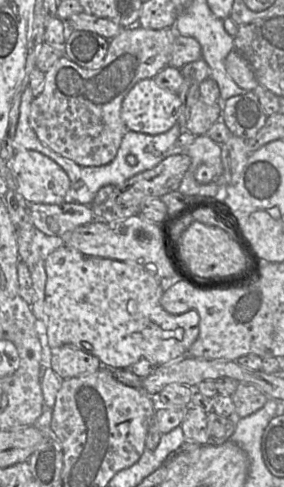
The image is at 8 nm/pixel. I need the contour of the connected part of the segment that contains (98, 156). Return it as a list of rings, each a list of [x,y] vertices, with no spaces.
[[[138,25],[123,28],[109,41],[107,54],[97,68],[87,69],[62,56],[44,73],[44,89],[31,102],[29,123],[39,140],[57,154],[81,166],[102,166],[115,157],[128,130],[121,119],[121,105],[127,93],[139,81],[154,78],[169,65],[173,43],[178,34],[174,28],[145,29]]]

